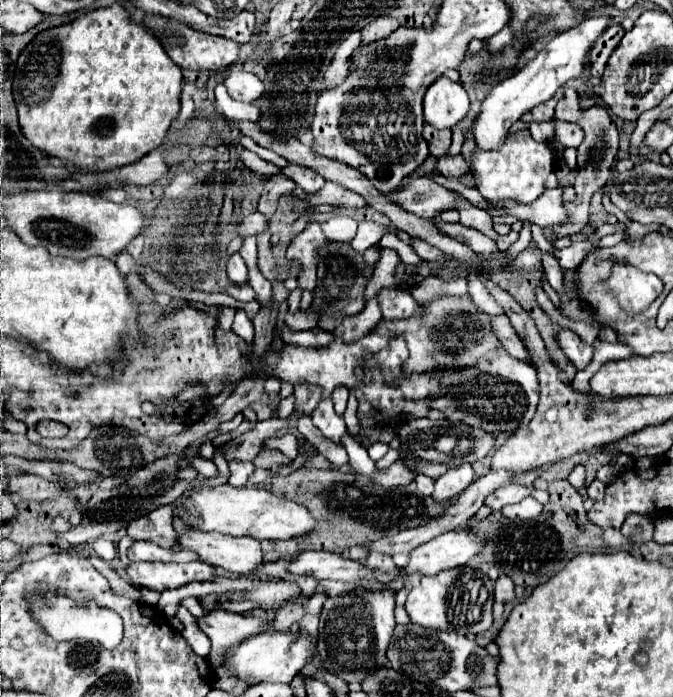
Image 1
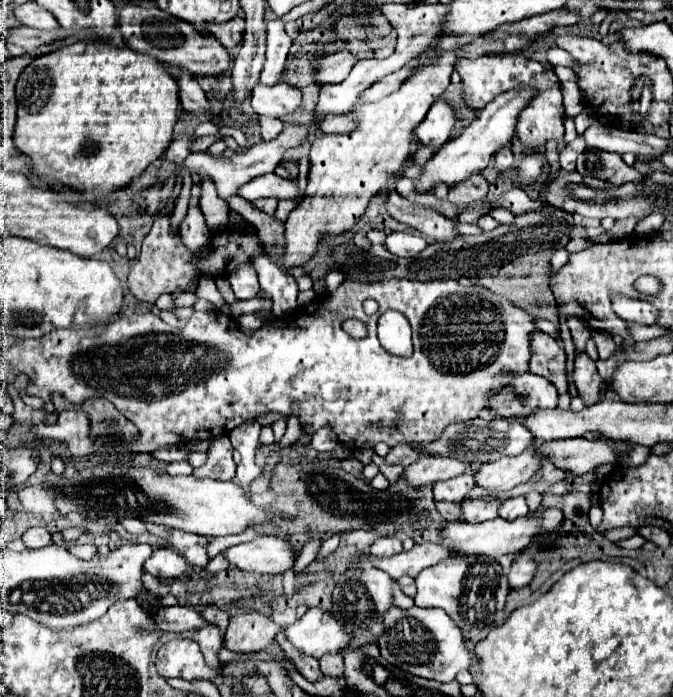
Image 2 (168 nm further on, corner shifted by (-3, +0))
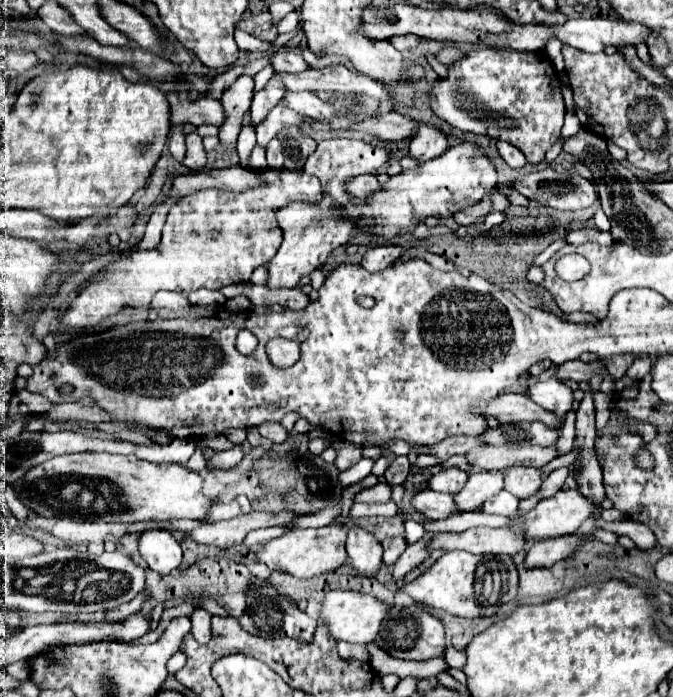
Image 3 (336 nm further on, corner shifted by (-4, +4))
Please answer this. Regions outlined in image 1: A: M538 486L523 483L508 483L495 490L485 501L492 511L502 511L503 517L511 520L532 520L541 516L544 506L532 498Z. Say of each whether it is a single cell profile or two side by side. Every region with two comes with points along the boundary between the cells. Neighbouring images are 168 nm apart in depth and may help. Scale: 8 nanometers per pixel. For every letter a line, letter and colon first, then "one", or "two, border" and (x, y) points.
A: two, border (531, 495), (524, 497), (520, 501), (504, 505), (501, 509)

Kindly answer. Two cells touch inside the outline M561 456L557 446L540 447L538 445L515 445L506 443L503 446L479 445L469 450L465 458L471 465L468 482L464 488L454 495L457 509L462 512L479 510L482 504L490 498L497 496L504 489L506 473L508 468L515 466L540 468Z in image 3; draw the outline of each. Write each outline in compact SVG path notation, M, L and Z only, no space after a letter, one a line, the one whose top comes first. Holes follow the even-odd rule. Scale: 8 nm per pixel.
M479 445L469 450L465 458L472 470L506 471L515 466L540 468L561 456L557 446L540 447L538 445L503 446Z
M471 470L464 488L454 495L457 509L462 512L479 510L482 504L504 489L505 471Z

